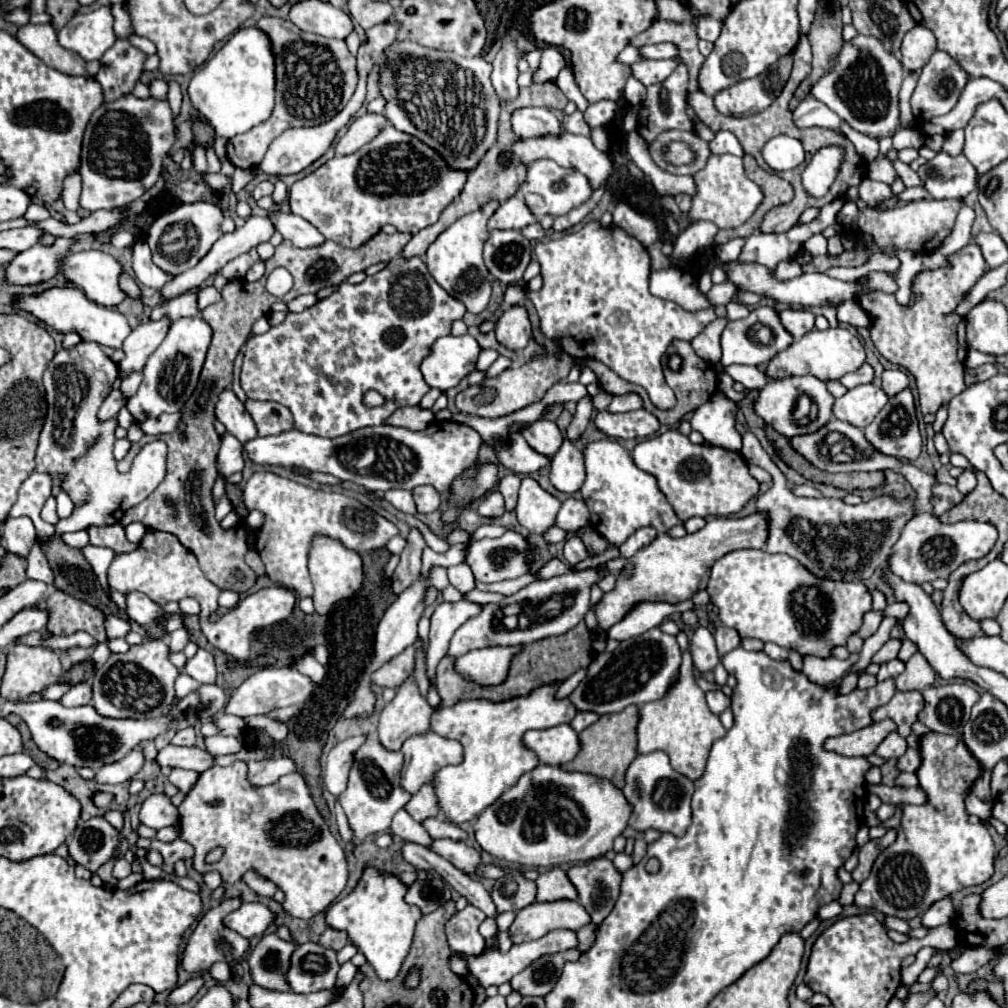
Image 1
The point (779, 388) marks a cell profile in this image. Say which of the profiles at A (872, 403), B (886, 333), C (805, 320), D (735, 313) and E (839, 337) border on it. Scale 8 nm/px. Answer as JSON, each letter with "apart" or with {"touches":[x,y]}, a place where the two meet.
{"A":{"touches":[832,406]},"B":"apart","C":"apart","D":"apart","E":{"touches":[799,375]}}

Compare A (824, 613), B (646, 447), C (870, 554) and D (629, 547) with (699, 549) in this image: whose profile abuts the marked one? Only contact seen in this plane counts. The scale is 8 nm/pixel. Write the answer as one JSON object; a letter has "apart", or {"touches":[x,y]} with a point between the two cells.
{"A":{"touches":[726,554]},"B":{"touches":[718,516]},"C":{"touches":[766,527]},"D":{"touches":[642,548]}}

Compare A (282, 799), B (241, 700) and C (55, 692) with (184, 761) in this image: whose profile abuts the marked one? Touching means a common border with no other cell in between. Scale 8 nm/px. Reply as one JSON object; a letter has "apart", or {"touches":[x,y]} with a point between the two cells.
{"A":{"touches":[206,768]},"B":"apart","C":"apart"}

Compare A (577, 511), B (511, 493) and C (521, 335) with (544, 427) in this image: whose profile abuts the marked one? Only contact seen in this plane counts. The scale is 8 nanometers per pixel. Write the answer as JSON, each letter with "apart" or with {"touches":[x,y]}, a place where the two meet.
{"A":"apart","B":"apart","C":"apart"}

